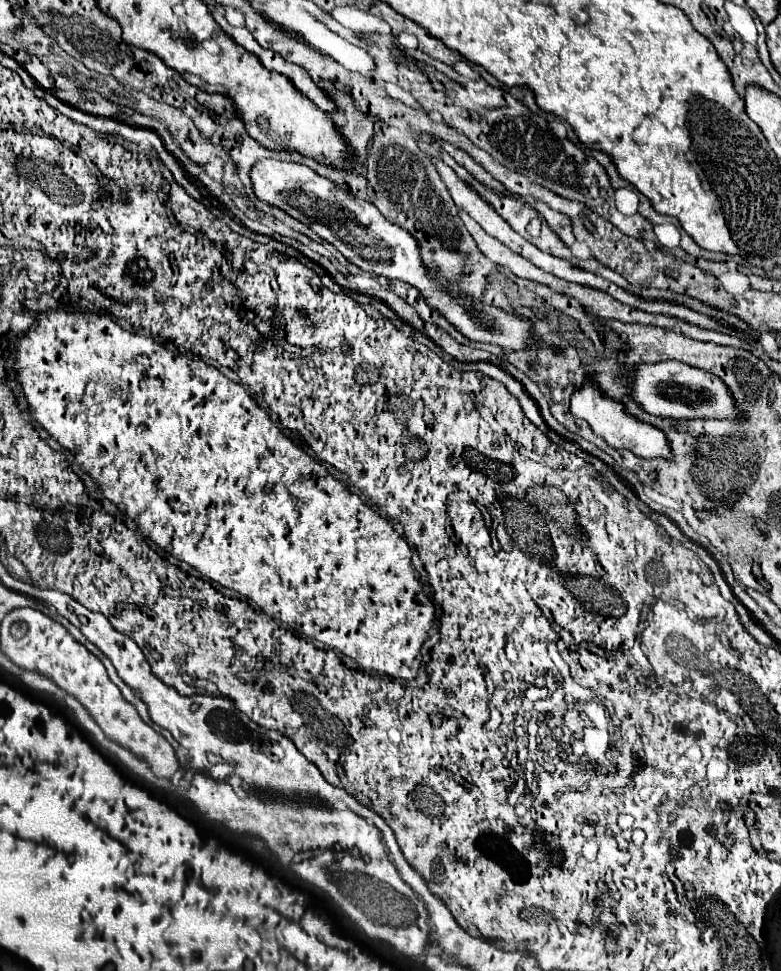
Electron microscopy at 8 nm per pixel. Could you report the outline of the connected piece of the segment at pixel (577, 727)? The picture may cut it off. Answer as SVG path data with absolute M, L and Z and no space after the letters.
M575 709L568 710L564 716L564 726L569 728L573 733L573 741L582 737L582 727L589 721L588 716L584 712L578 712Z

